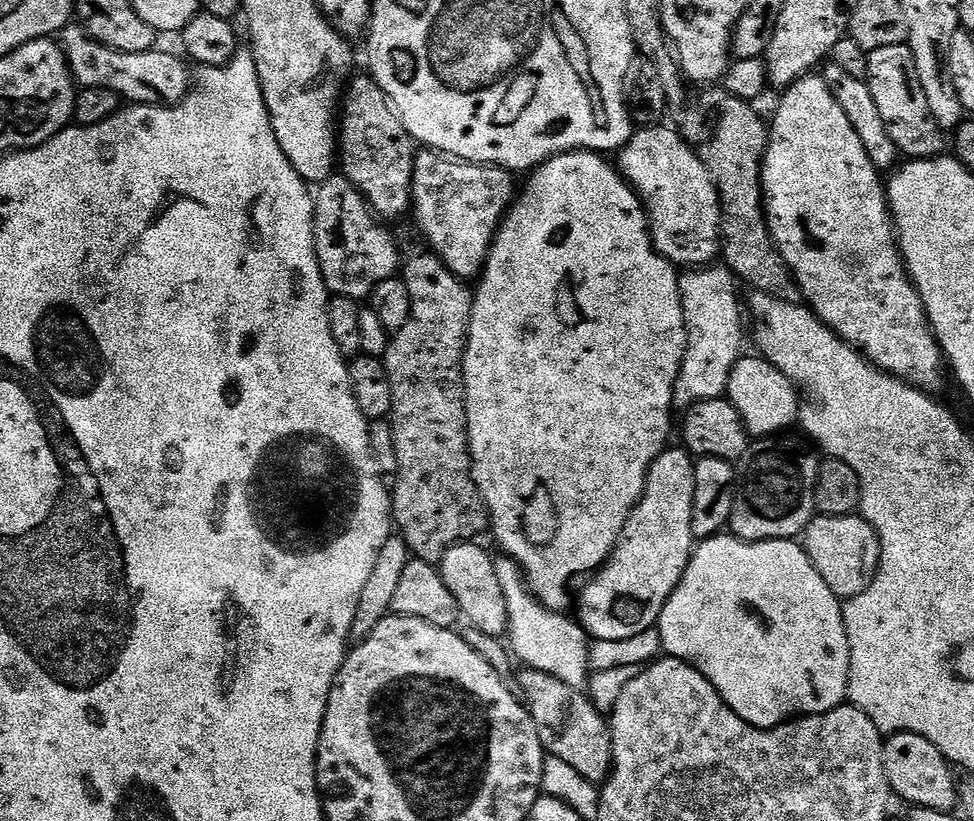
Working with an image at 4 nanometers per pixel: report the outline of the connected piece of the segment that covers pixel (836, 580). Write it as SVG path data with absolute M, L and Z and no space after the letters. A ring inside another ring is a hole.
M859 514L850 516L813 516L807 528L802 533L802 547L810 558L810 562L822 574L822 582L830 586L830 590L841 598L851 598L862 594L870 586L874 574L880 565L880 539L878 534L872 529L869 520L864 519Z

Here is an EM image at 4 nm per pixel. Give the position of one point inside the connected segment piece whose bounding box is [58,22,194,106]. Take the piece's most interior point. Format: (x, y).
(154, 77)

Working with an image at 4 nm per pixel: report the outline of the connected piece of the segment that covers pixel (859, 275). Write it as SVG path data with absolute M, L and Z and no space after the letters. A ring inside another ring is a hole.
M809 74L803 76L798 82L783 89L780 105L776 108L772 120L770 116L770 131L768 134L768 148L764 151L764 166L760 169L760 187L764 189L764 214L768 218L768 228L772 232L772 241L776 244L780 256L792 273L796 285L800 288L801 297L806 301L807 307L816 313L822 323L829 328L835 336L845 340L848 345L855 348L869 364L881 368L891 376L897 376L905 384L913 385L922 392L936 394L936 391L944 384L944 372L946 376L946 361L944 353L940 351L940 343L932 332L928 316L924 312L918 290L912 284L912 277L908 275L908 269L904 266L904 257L900 254L900 246L896 234L896 225L892 222L892 213L888 206L888 193L885 181L880 181L881 169L870 162L866 154L866 146L862 146L862 138L858 138L858 132L854 126L850 126L850 118L842 111L842 106L830 94L830 86L826 86L823 75Z

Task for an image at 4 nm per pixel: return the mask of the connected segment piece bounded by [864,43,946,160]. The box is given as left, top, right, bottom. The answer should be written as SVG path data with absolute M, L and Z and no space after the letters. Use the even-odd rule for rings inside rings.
M907 43L882 46L882 50L868 53L864 80L878 106L878 118L882 118L882 122L886 124L886 134L894 138L894 146L901 157L908 160L932 160L945 151L945 129L940 128L930 114L922 82L918 82L914 54Z

